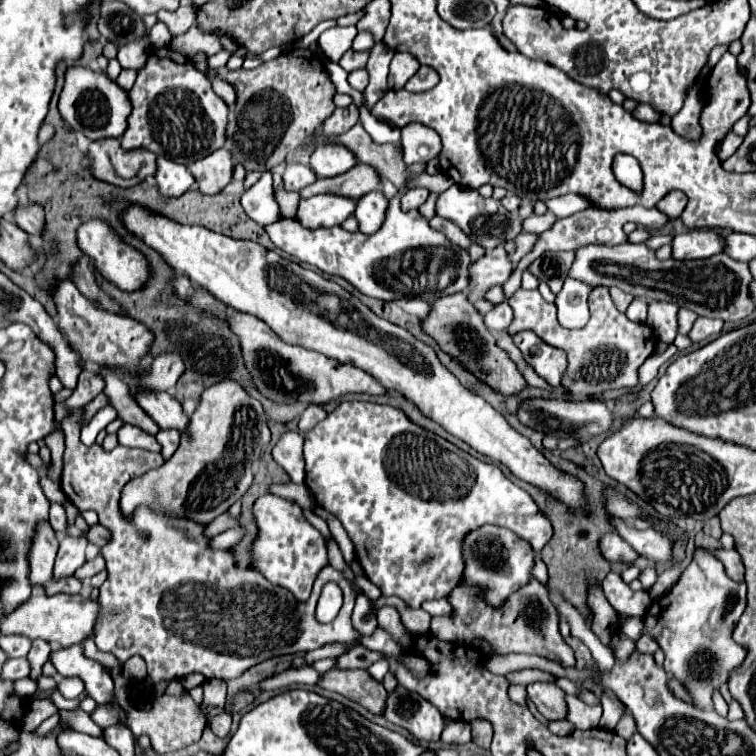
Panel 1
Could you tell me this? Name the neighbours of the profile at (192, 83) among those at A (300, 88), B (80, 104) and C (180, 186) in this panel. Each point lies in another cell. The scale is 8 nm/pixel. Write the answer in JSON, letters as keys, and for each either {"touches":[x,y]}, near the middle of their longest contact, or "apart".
{"A":{"touches":[226,124]},"B":{"touches":[129,114]},"C":{"touches":[172,160]}}

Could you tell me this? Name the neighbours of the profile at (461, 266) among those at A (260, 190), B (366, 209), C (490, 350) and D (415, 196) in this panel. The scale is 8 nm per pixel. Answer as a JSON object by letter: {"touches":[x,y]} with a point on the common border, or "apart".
{"A":{"touches":[272,222]},"B":{"touches":[381,223]},"C":{"touches":[448,295]},"D":{"touches":[405,193]}}

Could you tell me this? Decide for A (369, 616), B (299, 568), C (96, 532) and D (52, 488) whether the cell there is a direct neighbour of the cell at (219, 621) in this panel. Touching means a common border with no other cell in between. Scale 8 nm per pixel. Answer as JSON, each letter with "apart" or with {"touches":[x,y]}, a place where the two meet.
{"A":{"touches":[350,618]},"B":{"touches":[287,589]},"C":{"touches":[107,530]},"D":{"touches":[63,491]}}

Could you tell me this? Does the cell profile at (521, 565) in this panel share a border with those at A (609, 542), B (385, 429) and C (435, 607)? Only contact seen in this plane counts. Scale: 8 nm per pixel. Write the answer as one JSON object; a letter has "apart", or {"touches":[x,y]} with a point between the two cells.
{"A":"apart","B":{"touches":[494,525]},"C":"apart"}

